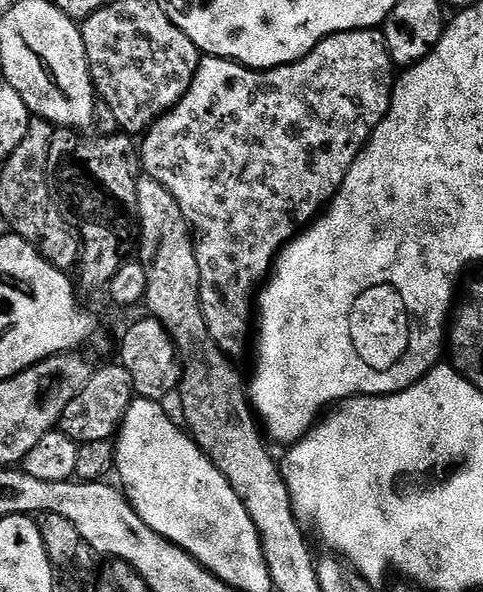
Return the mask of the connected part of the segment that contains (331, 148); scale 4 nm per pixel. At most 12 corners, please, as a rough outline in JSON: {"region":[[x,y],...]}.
{"region":[[383,31],[204,56],[138,144],[237,358],[392,107]]}

